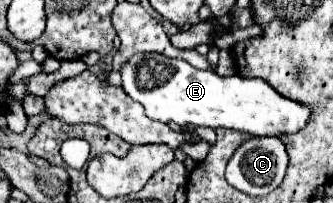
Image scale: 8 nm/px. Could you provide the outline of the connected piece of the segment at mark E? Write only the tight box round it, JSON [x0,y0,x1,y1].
[120,55,310,137]

